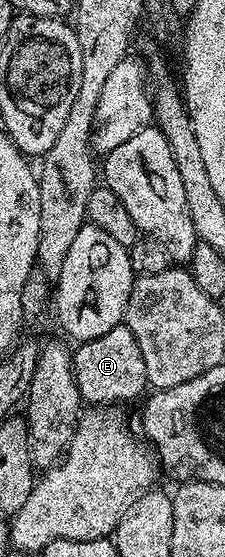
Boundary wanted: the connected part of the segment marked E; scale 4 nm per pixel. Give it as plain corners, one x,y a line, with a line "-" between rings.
123,325
102,333
102,337
85,339
80,348
72,351
72,368
81,400
88,405
125,405
148,387
146,361
142,361
142,349
134,341
134,333

